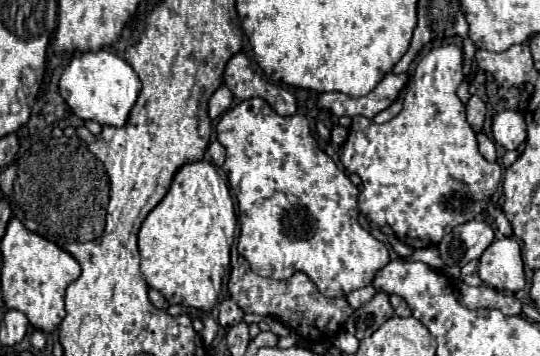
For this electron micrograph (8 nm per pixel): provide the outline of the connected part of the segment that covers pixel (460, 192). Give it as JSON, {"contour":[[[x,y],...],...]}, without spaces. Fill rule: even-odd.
{"contour":[[[455,45],[431,49],[417,65],[407,87],[403,109],[391,121],[377,125],[365,117],[353,117],[349,137],[341,145],[341,163],[363,181],[357,209],[375,225],[389,225],[411,249],[437,245],[453,227],[475,219],[501,181],[499,163],[489,163],[477,149],[477,137],[465,119],[465,105],[455,95],[463,81],[463,51]]]}

